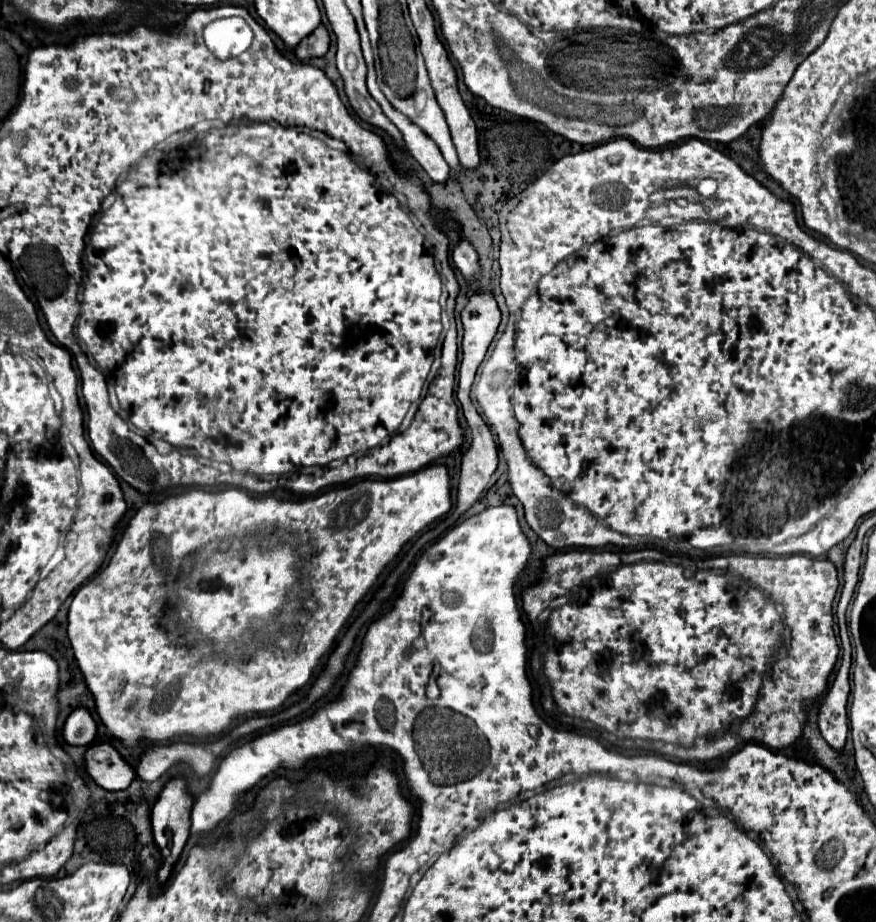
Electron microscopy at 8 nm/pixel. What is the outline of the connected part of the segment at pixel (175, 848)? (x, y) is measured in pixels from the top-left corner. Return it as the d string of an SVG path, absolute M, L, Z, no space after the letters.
M176 777L172 781L168 781L168 785L164 787L164 791L160 793L156 805L152 807L152 831L154 831L154 843L162 855L162 863L158 867L158 883L164 885L170 879L170 873L186 845L186 839L190 835L190 811L192 811L192 797L186 791L186 781Z

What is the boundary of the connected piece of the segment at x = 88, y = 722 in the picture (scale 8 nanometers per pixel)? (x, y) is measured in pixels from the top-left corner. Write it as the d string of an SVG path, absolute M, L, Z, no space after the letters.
M74 709L70 713L70 717L66 719L64 723L64 729L62 729L62 737L68 745L80 745L80 747L86 747L92 743L96 735L96 723L92 719L92 715L86 711L86 709Z

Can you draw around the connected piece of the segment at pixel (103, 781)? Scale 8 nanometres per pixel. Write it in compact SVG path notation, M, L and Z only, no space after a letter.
M108 743L92 745L86 749L84 769L88 777L104 791L122 791L134 779L134 769Z

